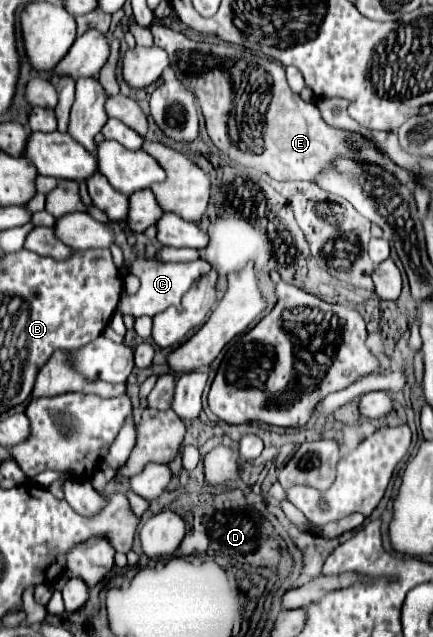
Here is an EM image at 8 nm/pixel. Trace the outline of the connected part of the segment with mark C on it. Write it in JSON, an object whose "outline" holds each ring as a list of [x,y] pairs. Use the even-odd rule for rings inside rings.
{"outline":[[[135,257],[129,263],[129,273],[135,275],[141,281],[141,287],[135,295],[129,295],[119,303],[119,311],[123,315],[131,315],[131,317],[137,319],[137,317],[143,317],[143,315],[155,317],[157,313],[165,311],[171,305],[181,307],[181,299],[183,299],[185,291],[189,291],[189,287],[195,283],[195,279],[199,279],[201,275],[205,275],[209,271],[211,271],[211,267],[203,259],[189,261],[189,263],[173,263],[173,261],[159,261],[155,257],[151,257],[151,259]]]}

